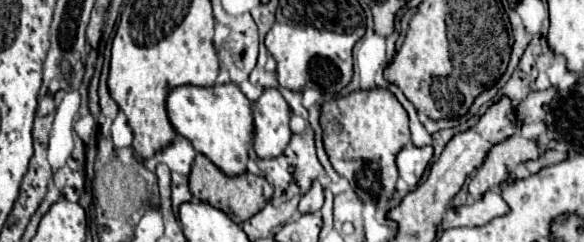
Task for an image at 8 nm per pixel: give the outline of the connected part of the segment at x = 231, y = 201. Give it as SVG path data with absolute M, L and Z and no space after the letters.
M198 153L192 163L192 171L190 171L190 191L192 191L194 199L210 203L212 207L224 211L234 223L242 225L246 219L250 219L254 213L258 213L262 209L262 205L266 205L266 201L270 201L274 187L266 181L266 177L254 175L254 173L228 177L210 159L206 159L202 153Z

